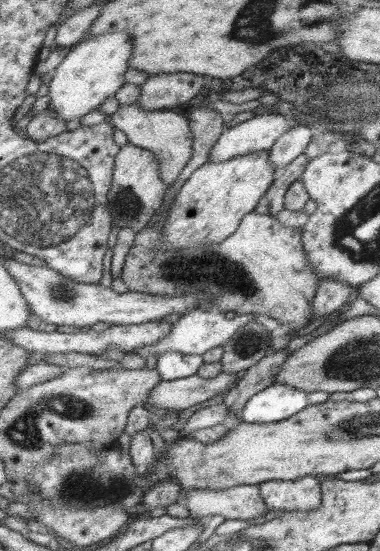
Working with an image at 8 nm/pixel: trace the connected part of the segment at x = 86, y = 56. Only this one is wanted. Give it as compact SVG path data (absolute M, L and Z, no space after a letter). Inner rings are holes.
M124 32L85 36L69 48L62 63L51 76L46 95L50 98L48 110L52 110L57 118L67 121L67 133L80 127L83 115L99 109L107 97L115 95L125 84L132 50L132 41Z

